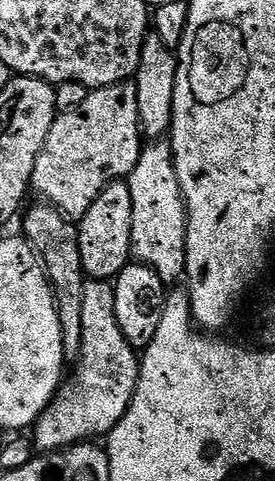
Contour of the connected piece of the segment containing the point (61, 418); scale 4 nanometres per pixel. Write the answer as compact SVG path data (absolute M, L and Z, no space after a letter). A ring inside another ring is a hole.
M86 280L83 287L83 339L81 353L75 362L77 370L73 378L66 380L57 390L53 401L43 411L31 429L31 440L38 450L54 453L57 449L68 449L71 445L80 445L90 439L101 439L117 426L119 419L127 411L131 399L137 390L137 380L141 374L138 350L127 343L123 331L119 331L119 319L115 319L115 291L107 281Z

